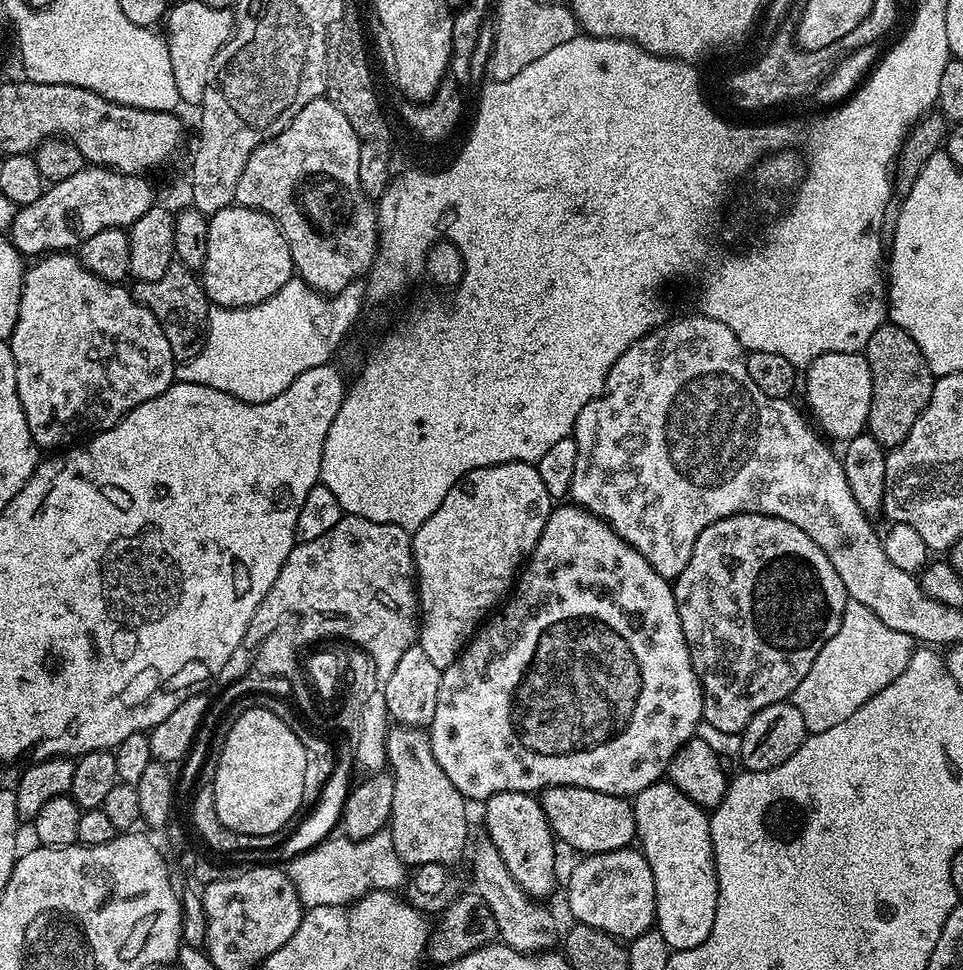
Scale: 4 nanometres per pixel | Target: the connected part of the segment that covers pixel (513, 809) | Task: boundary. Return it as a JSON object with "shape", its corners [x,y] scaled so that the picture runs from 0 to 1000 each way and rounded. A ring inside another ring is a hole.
{"shape":[[[518,816],[502,826],[503,849],[507,853],[506,863],[521,880],[525,897],[542,913],[542,918],[553,926],[569,924],[577,911],[578,867],[573,861],[567,839],[560,824],[547,816]]]}

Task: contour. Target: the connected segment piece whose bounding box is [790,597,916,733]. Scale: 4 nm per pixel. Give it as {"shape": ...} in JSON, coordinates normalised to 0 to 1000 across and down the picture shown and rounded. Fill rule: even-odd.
{"shape":[[[882,615],[874,645],[850,671],[840,694],[822,713],[821,725],[835,737],[840,756],[862,753],[919,710],[941,689],[950,669],[947,656],[925,649],[901,626]]]}

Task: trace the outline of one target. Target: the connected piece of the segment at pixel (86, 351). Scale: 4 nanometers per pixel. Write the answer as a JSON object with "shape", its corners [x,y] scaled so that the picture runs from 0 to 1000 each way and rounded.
{"shape":[[[50,262],[45,266],[38,267],[36,269],[37,272],[28,277],[25,281],[25,298],[21,300],[21,319],[19,320],[19,332],[15,336],[15,340],[12,341],[10,347],[10,358],[12,360],[12,364],[15,365],[15,373],[17,374],[17,393],[19,394],[19,410],[21,411],[21,418],[23,419],[23,423],[27,427],[27,439],[31,439],[31,447],[33,448],[33,457],[37,459],[38,463],[46,464],[46,462],[54,462],[50,464],[58,464],[63,460],[74,459],[76,456],[82,455],[84,452],[94,451],[97,447],[101,445],[109,445],[110,443],[114,443],[117,439],[119,439],[123,434],[131,426],[135,423],[139,423],[143,419],[147,419],[150,414],[156,414],[156,410],[160,410],[164,406],[168,406],[171,402],[178,398],[179,395],[183,392],[183,380],[185,378],[185,371],[182,371],[179,368],[179,355],[174,352],[174,346],[170,343],[170,338],[166,335],[166,330],[161,326],[160,323],[157,322],[156,319],[153,318],[150,313],[144,313],[143,310],[140,309],[139,306],[136,305],[135,302],[129,298],[130,294],[128,292],[116,292],[114,290],[108,290],[106,287],[100,285],[93,278],[87,276],[87,273],[84,272],[83,268],[80,267],[78,263],[75,262]]]}

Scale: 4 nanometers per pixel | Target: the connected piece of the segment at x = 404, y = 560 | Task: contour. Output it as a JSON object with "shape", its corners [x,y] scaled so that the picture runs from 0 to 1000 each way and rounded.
{"shape":[[[354,531],[352,538],[343,546],[339,546],[339,551],[334,551],[334,555],[326,555],[317,561],[308,560],[289,592],[281,613],[291,618],[286,627],[288,632],[295,631],[297,627],[325,627],[326,625],[332,635],[340,635],[347,639],[349,635],[348,647],[352,652],[358,652],[360,656],[366,656],[366,660],[374,660],[374,664],[378,664],[378,668],[382,668],[382,672],[386,672],[386,676],[390,676],[390,680],[395,685],[395,693],[399,693],[402,697],[409,695],[409,687],[413,687],[417,674],[422,674],[422,670],[429,667],[434,656],[434,599],[432,597],[432,578],[428,576],[428,554],[423,546],[412,540],[384,538],[375,532]]]}

